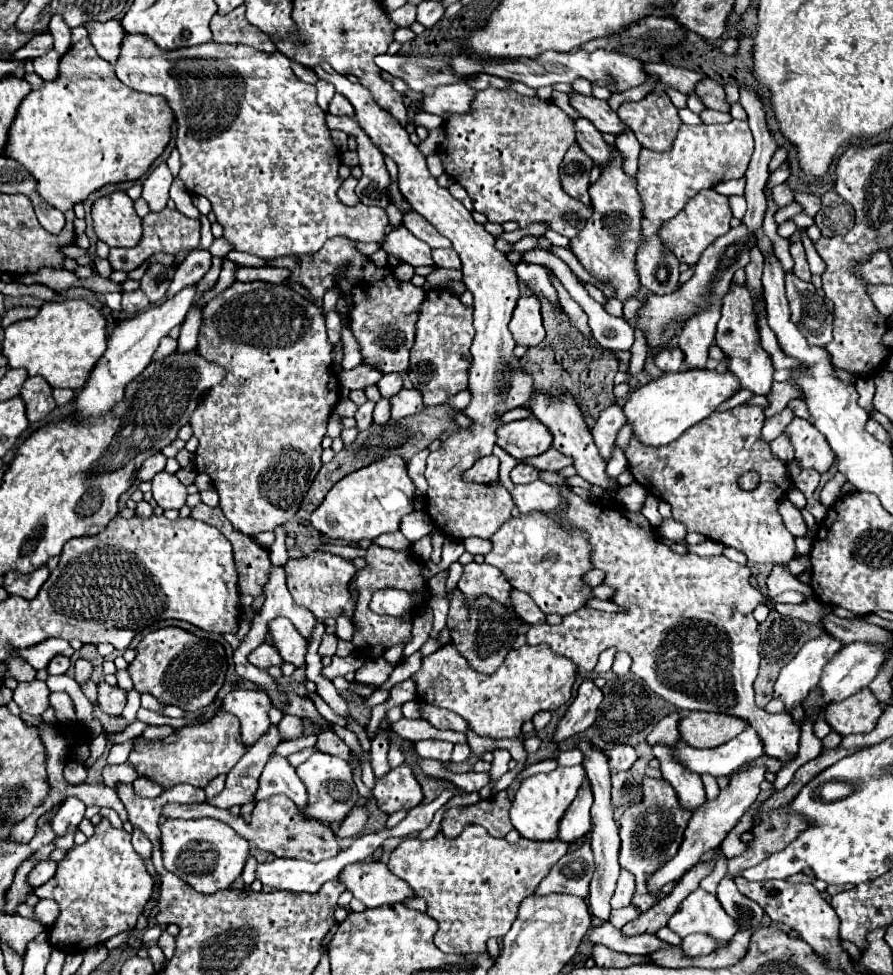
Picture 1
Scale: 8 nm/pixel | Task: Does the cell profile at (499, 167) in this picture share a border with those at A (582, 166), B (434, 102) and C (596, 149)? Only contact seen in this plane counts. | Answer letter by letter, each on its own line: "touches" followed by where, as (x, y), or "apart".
A: touches (561, 182)
B: touches (462, 112)
C: touches (573, 131)

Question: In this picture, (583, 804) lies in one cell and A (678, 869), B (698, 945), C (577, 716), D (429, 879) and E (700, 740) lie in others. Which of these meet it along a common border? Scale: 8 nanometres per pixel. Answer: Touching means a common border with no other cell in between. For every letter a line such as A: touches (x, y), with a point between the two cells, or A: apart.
A: apart
B: apart
C: apart
D: touches (562, 841)
E: apart

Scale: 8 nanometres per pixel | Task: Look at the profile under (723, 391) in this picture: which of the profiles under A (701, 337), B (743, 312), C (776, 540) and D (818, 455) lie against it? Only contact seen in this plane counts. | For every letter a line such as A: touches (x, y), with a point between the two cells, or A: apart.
A: touches (696, 369)
B: touches (736, 378)
C: touches (674, 439)
D: apart

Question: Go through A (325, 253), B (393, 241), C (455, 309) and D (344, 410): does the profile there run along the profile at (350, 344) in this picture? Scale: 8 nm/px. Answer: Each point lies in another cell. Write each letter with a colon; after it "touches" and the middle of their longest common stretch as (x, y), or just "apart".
A: touches (357, 341)
B: apart
C: apart
D: apart

